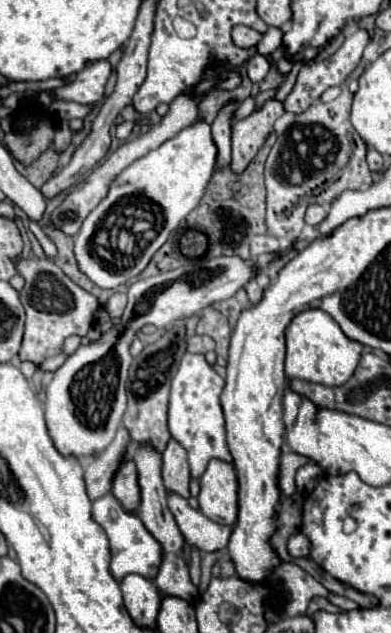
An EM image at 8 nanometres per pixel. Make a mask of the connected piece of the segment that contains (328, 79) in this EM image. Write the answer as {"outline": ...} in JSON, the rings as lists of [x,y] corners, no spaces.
{"outline":[[[357,29],[353,35],[349,35],[349,37],[343,41],[343,45],[341,45],[331,57],[327,57],[327,59],[323,59],[323,61],[317,61],[317,63],[311,63],[311,65],[303,65],[301,71],[299,71],[299,77],[297,77],[297,83],[295,83],[293,91],[291,91],[289,97],[283,101],[285,111],[289,111],[289,113],[303,113],[311,103],[315,103],[315,101],[321,97],[321,93],[323,93],[325,89],[329,89],[329,87],[333,87],[333,85],[341,85],[341,83],[347,79],[347,75],[349,75],[349,73],[357,67],[357,63],[361,61],[363,49],[367,47],[369,41],[371,41],[369,33],[367,33],[365,29]]]}

